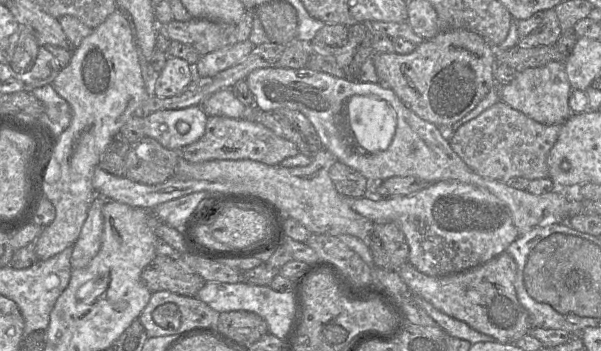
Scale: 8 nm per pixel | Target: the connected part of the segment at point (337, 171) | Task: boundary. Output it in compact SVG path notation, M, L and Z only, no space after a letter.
M337 161L329 170L336 190L345 198L360 198L370 193L370 183L355 169Z

